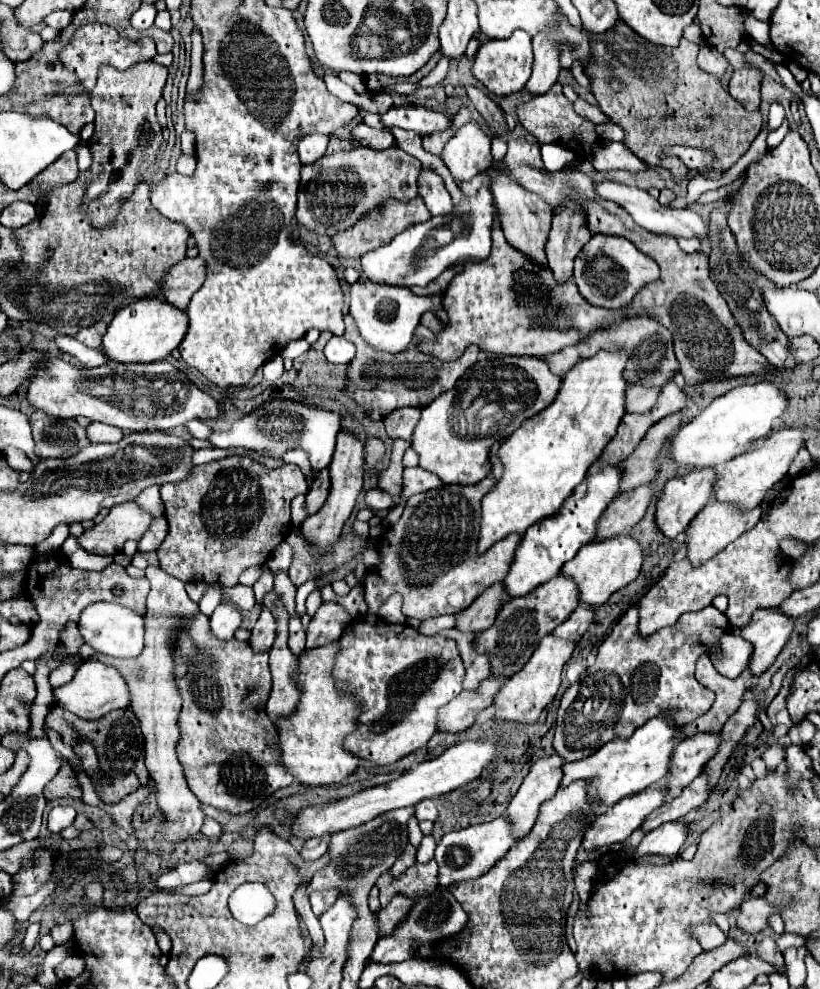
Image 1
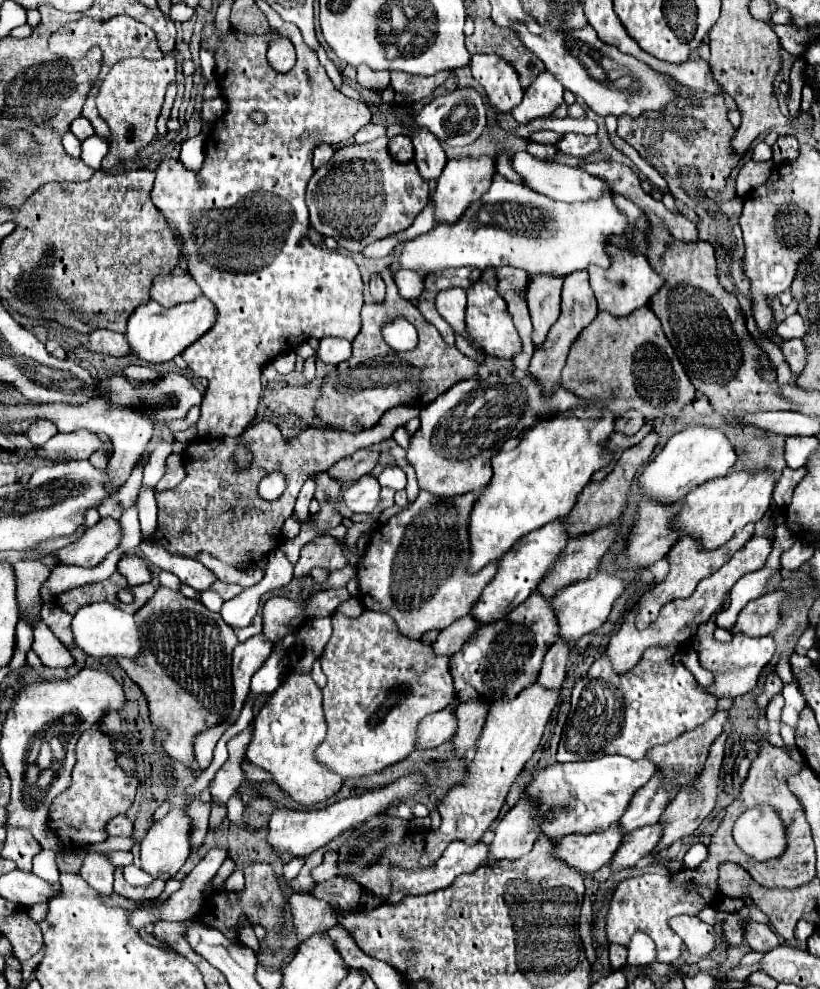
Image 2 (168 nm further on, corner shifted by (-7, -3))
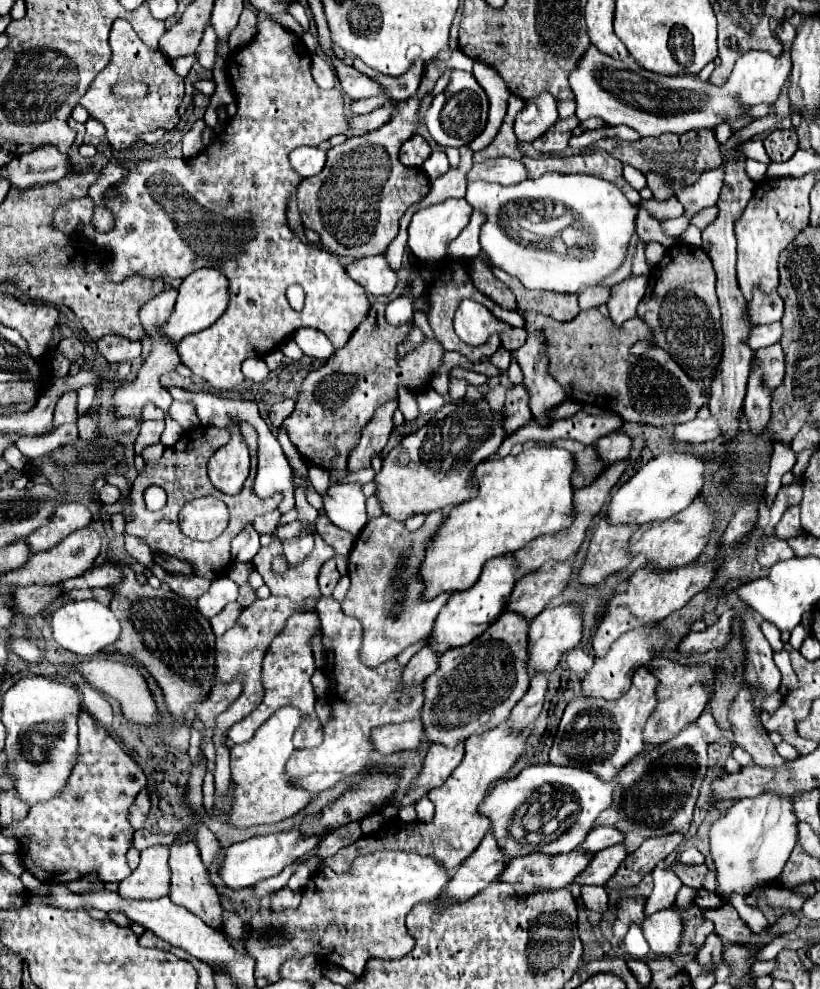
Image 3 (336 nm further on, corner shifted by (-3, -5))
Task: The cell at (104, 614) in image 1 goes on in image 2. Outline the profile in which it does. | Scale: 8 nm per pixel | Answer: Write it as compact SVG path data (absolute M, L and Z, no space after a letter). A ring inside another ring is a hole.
M90 603L80 607L72 617L74 643L90 657L136 657L140 653L140 633L130 613L112 603Z

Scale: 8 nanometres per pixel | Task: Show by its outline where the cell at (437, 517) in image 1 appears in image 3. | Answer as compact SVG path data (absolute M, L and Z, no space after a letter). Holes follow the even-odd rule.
M432 511L426 513L426 521L418 531L408 531L402 521L394 521L390 515L382 515L378 519L370 519L362 533L358 535L354 543L354 557L350 553L348 557L348 575L350 575L350 591L342 603L342 611L346 615L354 615L356 619L362 621L364 627L364 643L360 649L360 657L368 667L376 667L388 659L394 659L398 653L402 653L408 645L418 643L418 641L428 641L436 615L442 611L444 603L448 603L450 595L454 591L436 595L434 599L424 599L424 581L420 579L418 571L424 561L428 543L436 537L436 531L440 529L440 523L444 523L444 517L448 517L444 511Z

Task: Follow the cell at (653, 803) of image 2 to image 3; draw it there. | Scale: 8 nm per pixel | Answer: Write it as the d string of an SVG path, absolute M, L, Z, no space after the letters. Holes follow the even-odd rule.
M604 825L604 827L596 827L590 831L590 835L582 843L582 849L588 853L596 853L596 851L602 851L610 845L622 843L622 841L624 841L624 833L620 833L618 827Z

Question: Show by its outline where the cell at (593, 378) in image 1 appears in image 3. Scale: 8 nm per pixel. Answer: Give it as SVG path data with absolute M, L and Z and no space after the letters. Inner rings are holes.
M544 445L520 455L490 457L474 469L480 489L474 499L454 507L428 547L420 575L426 583L426 599L442 591L472 587L488 559L518 551L540 535L554 535L574 523L572 475L576 459L570 451Z

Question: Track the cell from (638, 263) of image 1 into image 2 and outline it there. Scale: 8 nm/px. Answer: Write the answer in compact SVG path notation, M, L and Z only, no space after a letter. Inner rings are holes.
M608 247L608 253L612 255L610 269L598 269L596 265L588 267L590 285L596 293L598 309L604 309L616 317L626 317L638 307L644 307L660 285L664 285L664 281L660 281L658 273L648 265L644 255L632 255L630 251L622 251L618 247Z

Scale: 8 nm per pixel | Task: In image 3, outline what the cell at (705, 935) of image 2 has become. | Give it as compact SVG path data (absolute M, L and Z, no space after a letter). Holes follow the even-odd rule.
M672 907L656 911L642 925L642 933L644 933L650 949L656 955L666 955L666 957L678 955L682 937L684 937L682 931L684 931L684 919ZM654 923L660 923L660 925L654 925Z

